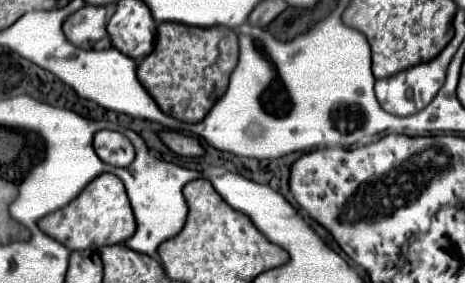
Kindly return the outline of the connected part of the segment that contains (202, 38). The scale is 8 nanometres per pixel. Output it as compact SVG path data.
M161 23L157 27L157 45L151 55L147 55L137 69L137 77L141 85L151 93L163 113L185 121L197 123L201 121L209 109L225 95L229 77L239 61L239 43L237 33L229 27L189 27L181 23Z

